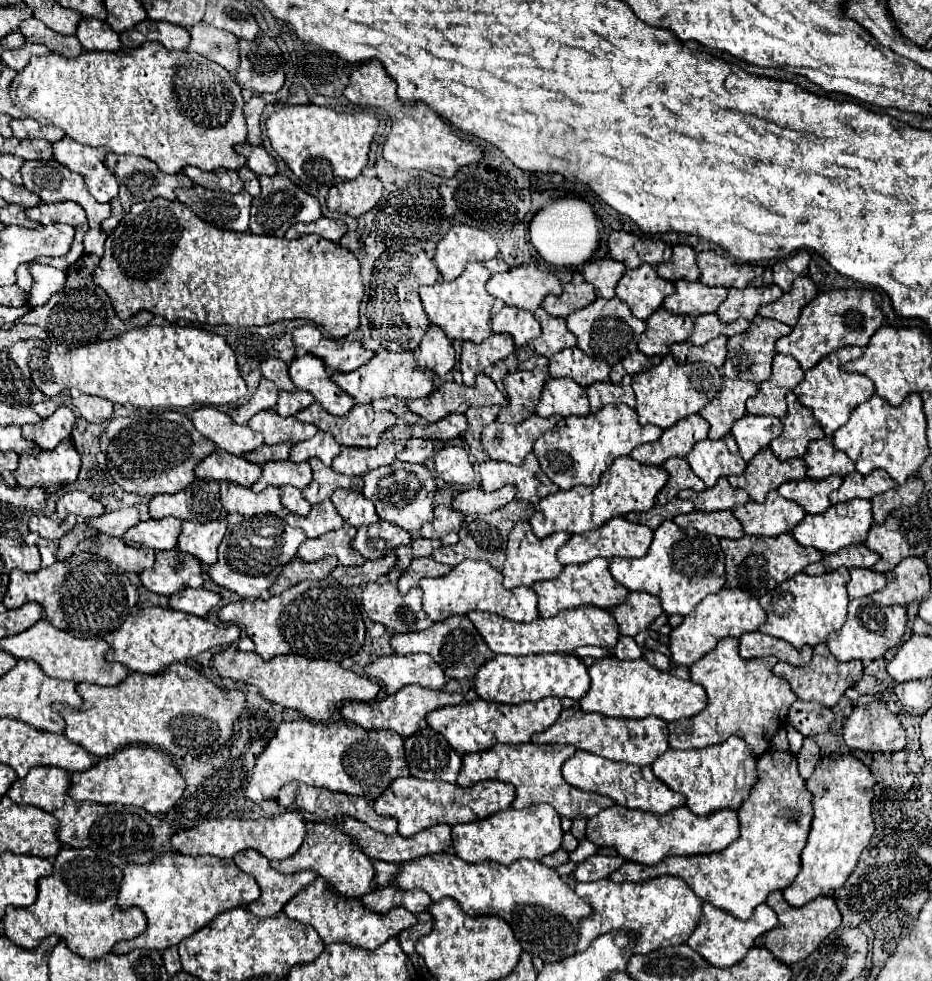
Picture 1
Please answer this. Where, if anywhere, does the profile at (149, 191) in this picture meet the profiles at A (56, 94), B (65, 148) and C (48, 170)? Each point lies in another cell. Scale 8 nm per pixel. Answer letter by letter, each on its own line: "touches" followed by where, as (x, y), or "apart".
A: touches (149, 160)
B: touches (112, 175)
C: touches (106, 218)

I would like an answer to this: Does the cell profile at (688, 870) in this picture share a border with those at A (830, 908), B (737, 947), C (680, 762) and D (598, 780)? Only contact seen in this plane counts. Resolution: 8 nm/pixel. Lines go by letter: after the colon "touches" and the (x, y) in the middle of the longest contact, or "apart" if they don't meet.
A: touches (771, 891)
B: touches (731, 913)
C: touches (753, 785)
D: apart

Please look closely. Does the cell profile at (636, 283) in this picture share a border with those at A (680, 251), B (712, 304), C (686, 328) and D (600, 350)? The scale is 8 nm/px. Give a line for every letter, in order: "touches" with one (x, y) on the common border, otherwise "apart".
A: touches (661, 276)
B: touches (670, 294)
C: touches (653, 312)
D: touches (629, 308)

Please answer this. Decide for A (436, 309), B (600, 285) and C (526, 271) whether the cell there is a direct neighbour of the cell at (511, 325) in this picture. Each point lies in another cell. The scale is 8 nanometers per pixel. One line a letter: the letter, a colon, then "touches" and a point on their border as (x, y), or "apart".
A: touches (491, 324)
B: apart
C: touches (519, 307)

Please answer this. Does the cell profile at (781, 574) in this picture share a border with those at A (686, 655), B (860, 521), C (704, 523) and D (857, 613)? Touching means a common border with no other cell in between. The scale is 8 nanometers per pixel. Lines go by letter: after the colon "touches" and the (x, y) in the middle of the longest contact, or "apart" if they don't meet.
A: touches (743, 590)
B: touches (806, 546)
C: touches (732, 538)
D: apart

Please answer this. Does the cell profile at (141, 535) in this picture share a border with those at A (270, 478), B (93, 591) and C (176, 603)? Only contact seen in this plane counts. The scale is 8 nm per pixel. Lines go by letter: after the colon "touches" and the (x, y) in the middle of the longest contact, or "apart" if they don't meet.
A: apart
B: apart
C: apart

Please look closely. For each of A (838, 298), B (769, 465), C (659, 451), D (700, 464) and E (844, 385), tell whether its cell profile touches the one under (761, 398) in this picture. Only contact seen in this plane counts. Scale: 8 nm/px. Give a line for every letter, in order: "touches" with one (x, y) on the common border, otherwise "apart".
A: touches (793, 358)
B: apart
C: apart
D: apart
E: touches (800, 382)

